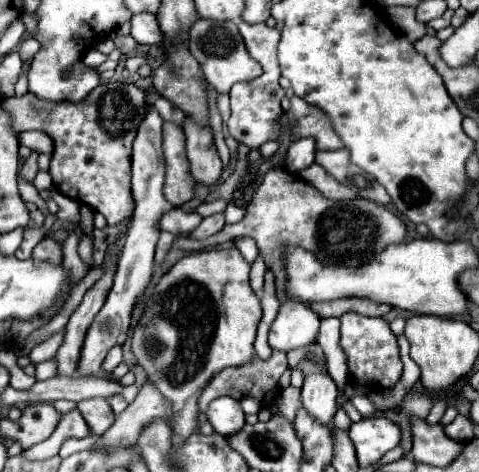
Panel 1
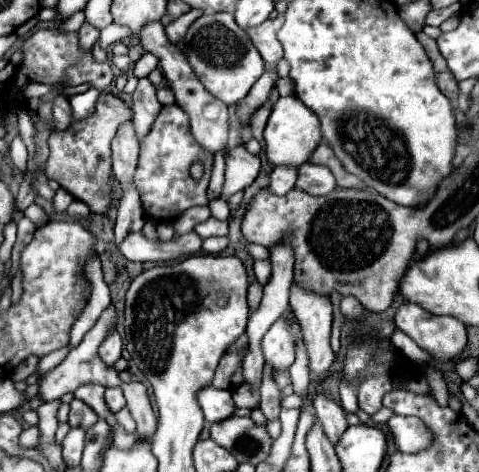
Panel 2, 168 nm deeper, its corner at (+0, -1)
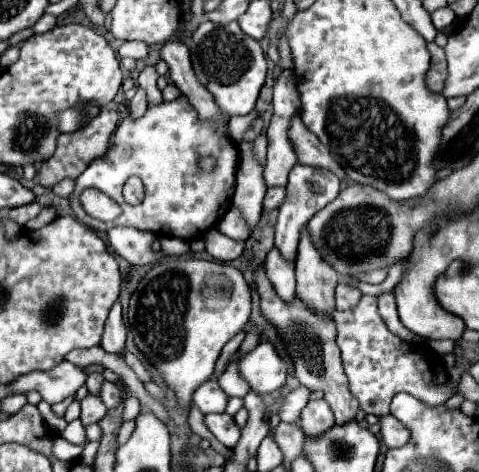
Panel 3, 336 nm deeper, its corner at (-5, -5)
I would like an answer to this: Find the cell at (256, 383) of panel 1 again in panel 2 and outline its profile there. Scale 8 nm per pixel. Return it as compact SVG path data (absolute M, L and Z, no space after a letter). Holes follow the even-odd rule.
M239 337L229 351L223 355L219 361L219 367L213 377L213 387L215 389L227 389L233 391L239 385L243 385L243 357L247 349L247 337Z

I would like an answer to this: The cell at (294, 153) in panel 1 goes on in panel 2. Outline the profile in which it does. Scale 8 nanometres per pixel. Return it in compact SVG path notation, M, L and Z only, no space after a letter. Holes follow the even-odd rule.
M281 165L281 167L273 169L269 189L277 195L285 195L287 191L291 191L295 187L295 181L297 181L297 167Z

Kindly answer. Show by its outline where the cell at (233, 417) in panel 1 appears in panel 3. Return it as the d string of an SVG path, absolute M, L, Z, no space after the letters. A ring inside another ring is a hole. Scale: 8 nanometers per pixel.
M208 379L204 381L192 395L192 403L204 413L224 413L226 409L226 403L228 403L228 397L226 393L220 389L220 385L216 383L216 379Z

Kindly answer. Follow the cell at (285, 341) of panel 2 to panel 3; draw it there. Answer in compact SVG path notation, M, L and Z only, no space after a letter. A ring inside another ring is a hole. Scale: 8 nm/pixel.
M264 341L250 353L238 359L240 377L258 395L280 389L286 381L286 363L278 357L276 349Z

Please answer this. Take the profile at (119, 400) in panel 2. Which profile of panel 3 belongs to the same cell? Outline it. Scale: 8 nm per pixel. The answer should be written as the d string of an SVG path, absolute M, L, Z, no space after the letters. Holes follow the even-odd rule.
M104 381L102 389L100 389L100 397L102 397L104 405L106 405L108 409L112 409L112 407L116 407L118 401L120 401L120 391L118 391L118 387L116 387L114 383Z

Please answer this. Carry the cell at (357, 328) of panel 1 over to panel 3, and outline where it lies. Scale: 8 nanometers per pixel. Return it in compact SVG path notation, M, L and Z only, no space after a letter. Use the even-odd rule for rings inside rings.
M338 283L336 285L336 309L350 309L360 301L362 293L354 285L348 283Z

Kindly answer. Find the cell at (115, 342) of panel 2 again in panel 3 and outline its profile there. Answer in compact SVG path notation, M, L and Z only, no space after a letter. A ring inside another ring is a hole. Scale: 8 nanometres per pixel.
M116 301L106 319L106 327L104 327L100 345L108 353L120 353L124 349L124 341L126 341L126 327L122 321L122 305L120 305L120 301Z

